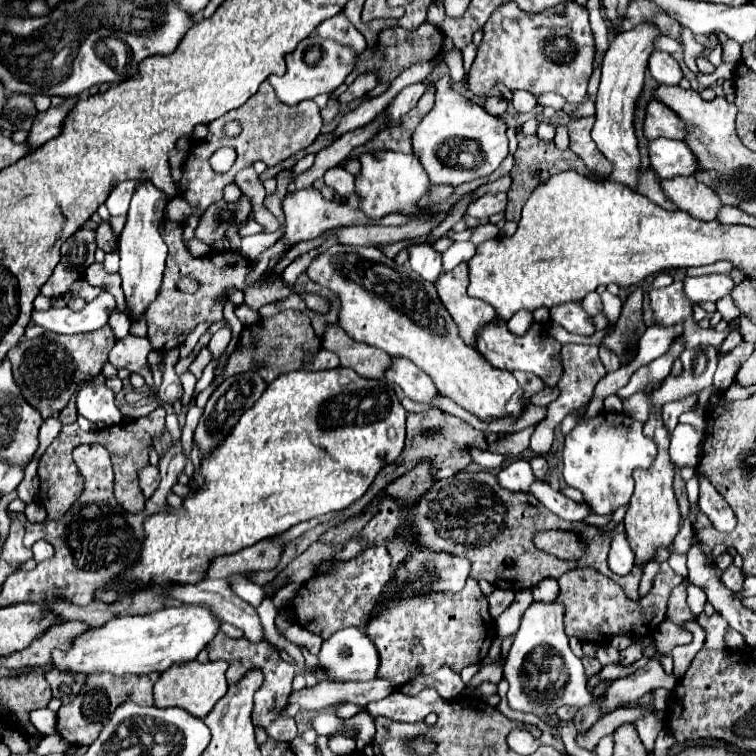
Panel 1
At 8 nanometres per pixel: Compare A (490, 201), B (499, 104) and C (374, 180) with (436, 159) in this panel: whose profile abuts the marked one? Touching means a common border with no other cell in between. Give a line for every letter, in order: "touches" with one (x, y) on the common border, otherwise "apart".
A: apart
B: touches (488, 112)
C: touches (423, 168)

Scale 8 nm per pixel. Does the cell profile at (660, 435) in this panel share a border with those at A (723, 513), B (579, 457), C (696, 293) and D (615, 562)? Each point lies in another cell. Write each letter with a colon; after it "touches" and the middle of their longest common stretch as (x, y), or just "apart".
A: apart
B: touches (643, 467)
C: apart
D: touches (630, 546)

